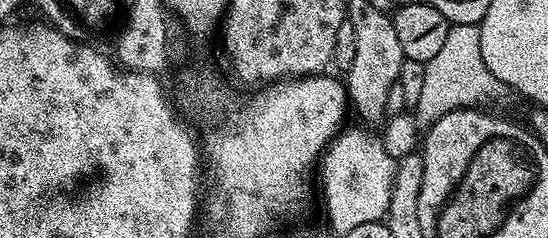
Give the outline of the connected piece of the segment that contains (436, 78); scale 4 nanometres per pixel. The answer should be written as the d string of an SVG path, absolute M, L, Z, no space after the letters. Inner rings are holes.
M451 24L448 38L421 72L422 85L418 88L416 116L426 126L457 108L489 105L486 104L489 100L496 99L504 92L500 78L496 78L496 74L492 74L492 70L484 66L484 58L480 58L480 30L476 24Z

